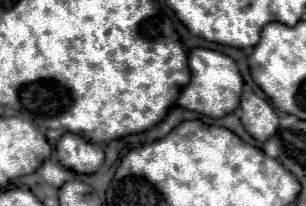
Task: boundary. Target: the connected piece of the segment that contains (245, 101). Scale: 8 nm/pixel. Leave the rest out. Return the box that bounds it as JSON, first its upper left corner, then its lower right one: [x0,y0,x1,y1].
[240,92,278,140]

